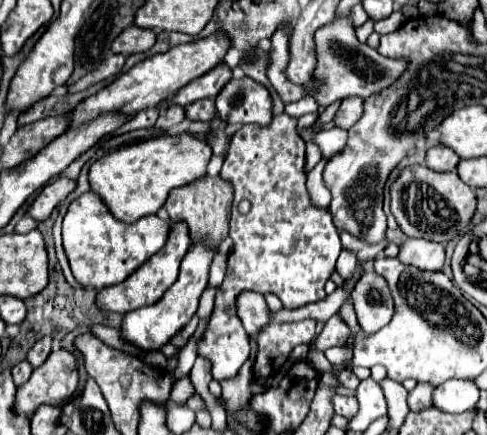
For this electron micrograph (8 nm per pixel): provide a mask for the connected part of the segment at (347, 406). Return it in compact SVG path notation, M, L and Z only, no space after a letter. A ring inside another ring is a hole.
M334 395L334 397L332 397L332 405L334 405L334 413L340 413L340 415L344 415L344 417L354 417L354 415L356 415L356 409L358 409L356 397Z

